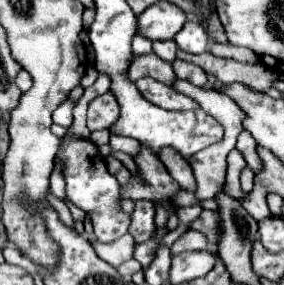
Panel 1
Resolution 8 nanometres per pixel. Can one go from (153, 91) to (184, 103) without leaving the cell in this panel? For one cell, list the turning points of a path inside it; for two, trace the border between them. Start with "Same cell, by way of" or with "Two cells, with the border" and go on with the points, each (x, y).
Same cell, by way of (165, 94), (169, 103)

